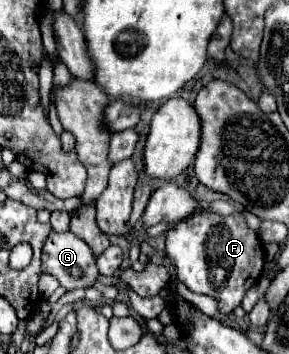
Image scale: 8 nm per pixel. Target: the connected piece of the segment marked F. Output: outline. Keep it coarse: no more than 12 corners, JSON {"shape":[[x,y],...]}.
{"shape":[[238,212],[196,214],[166,232],[190,292],[240,306],[266,264]]}

